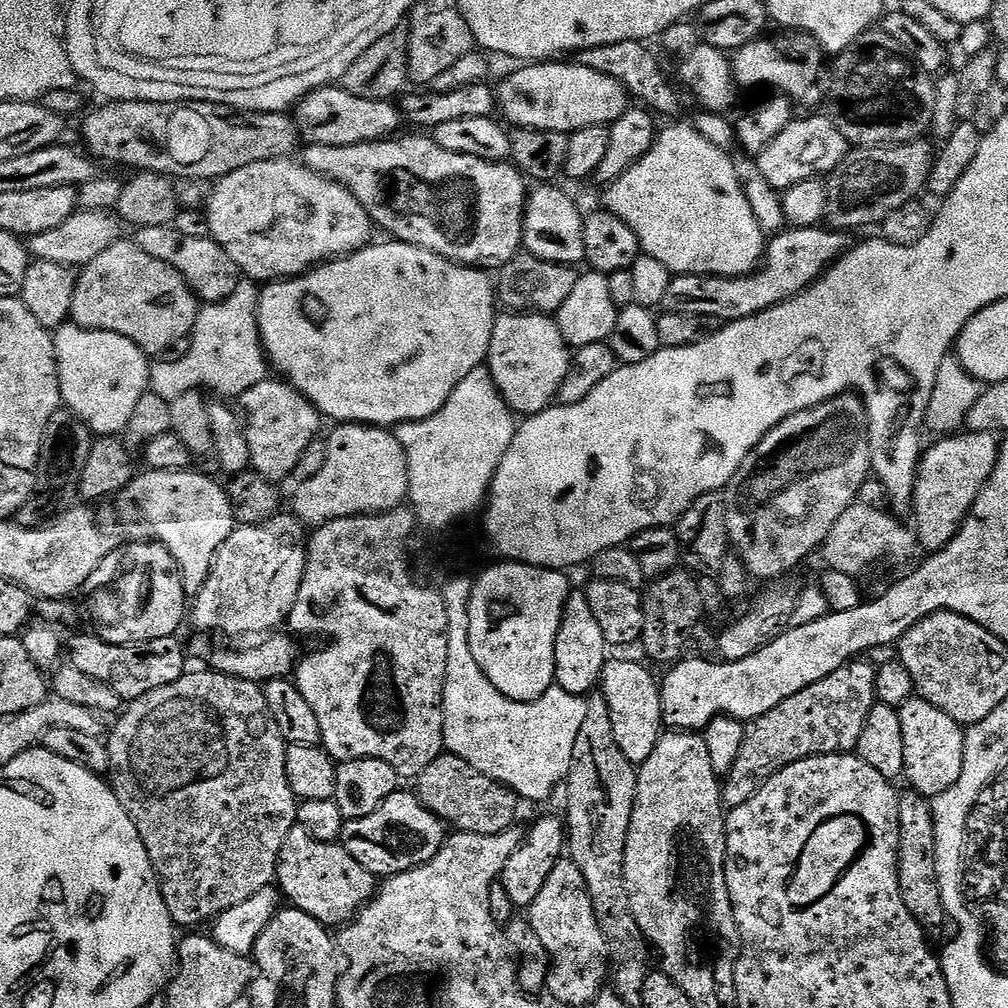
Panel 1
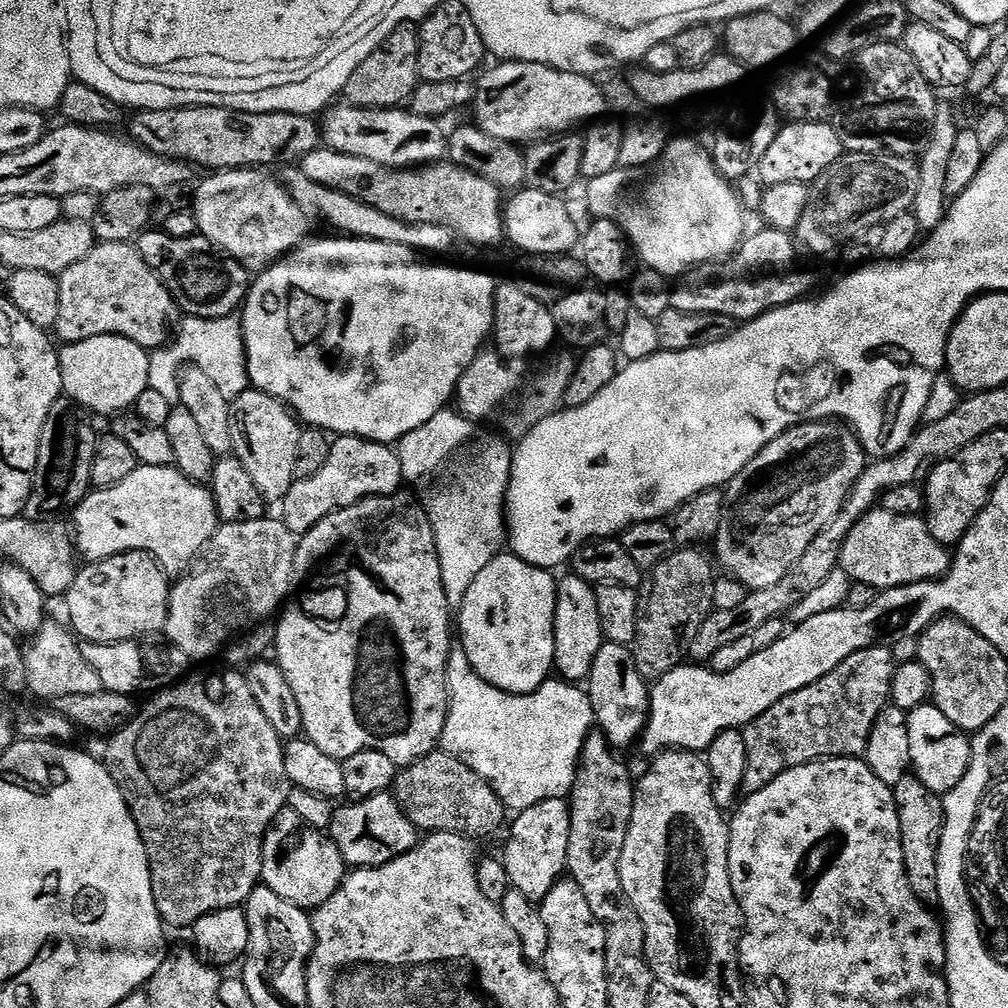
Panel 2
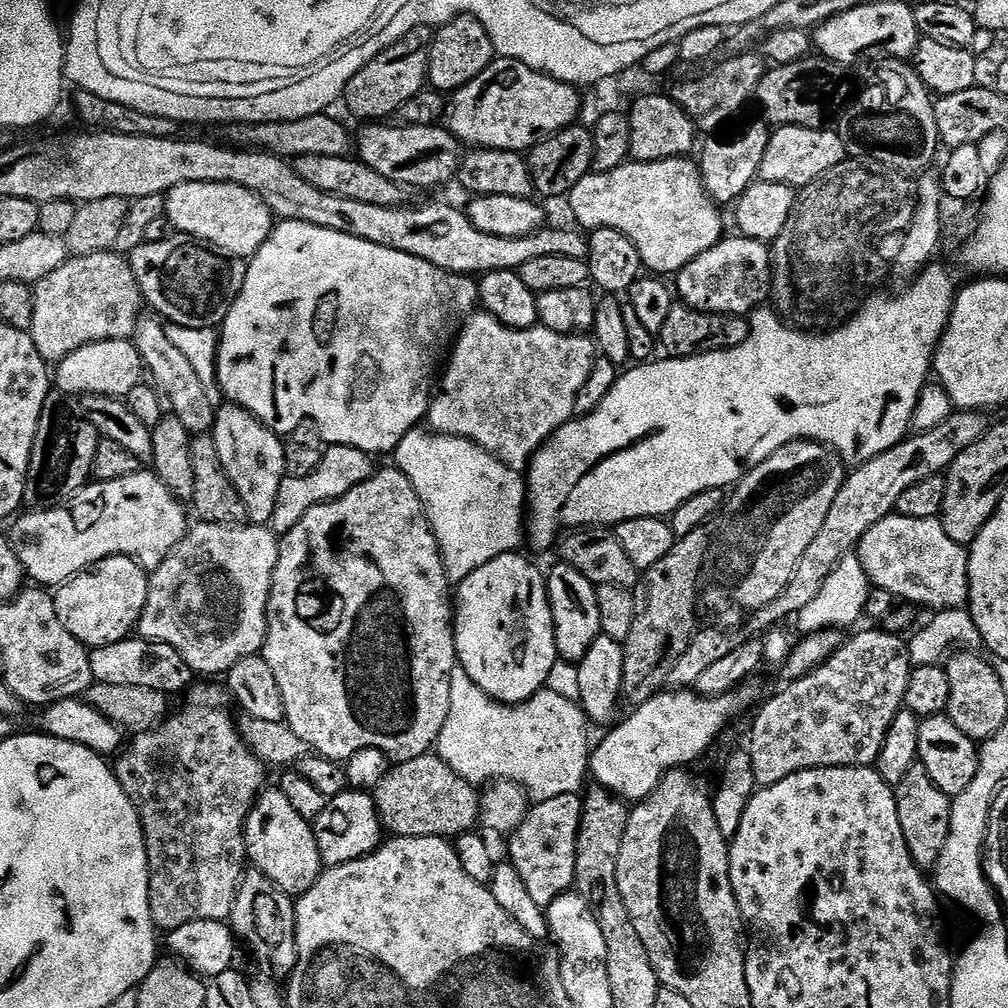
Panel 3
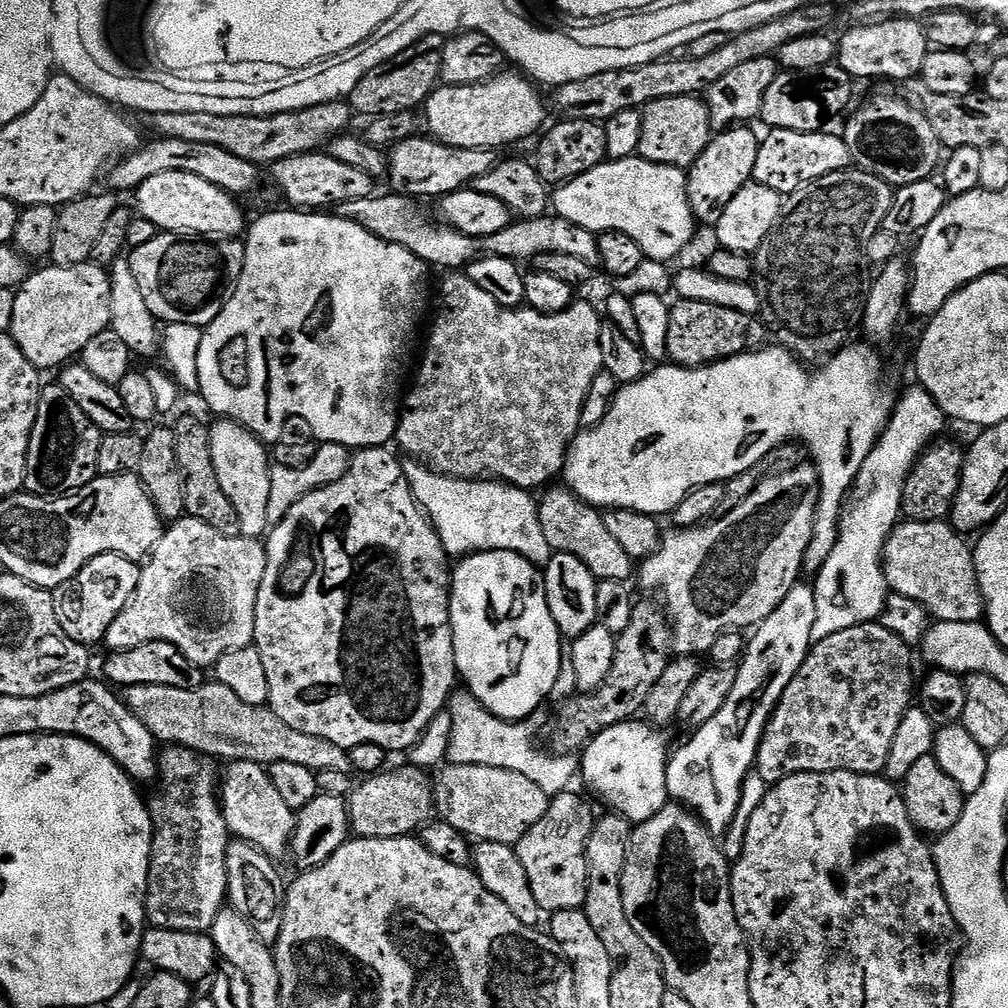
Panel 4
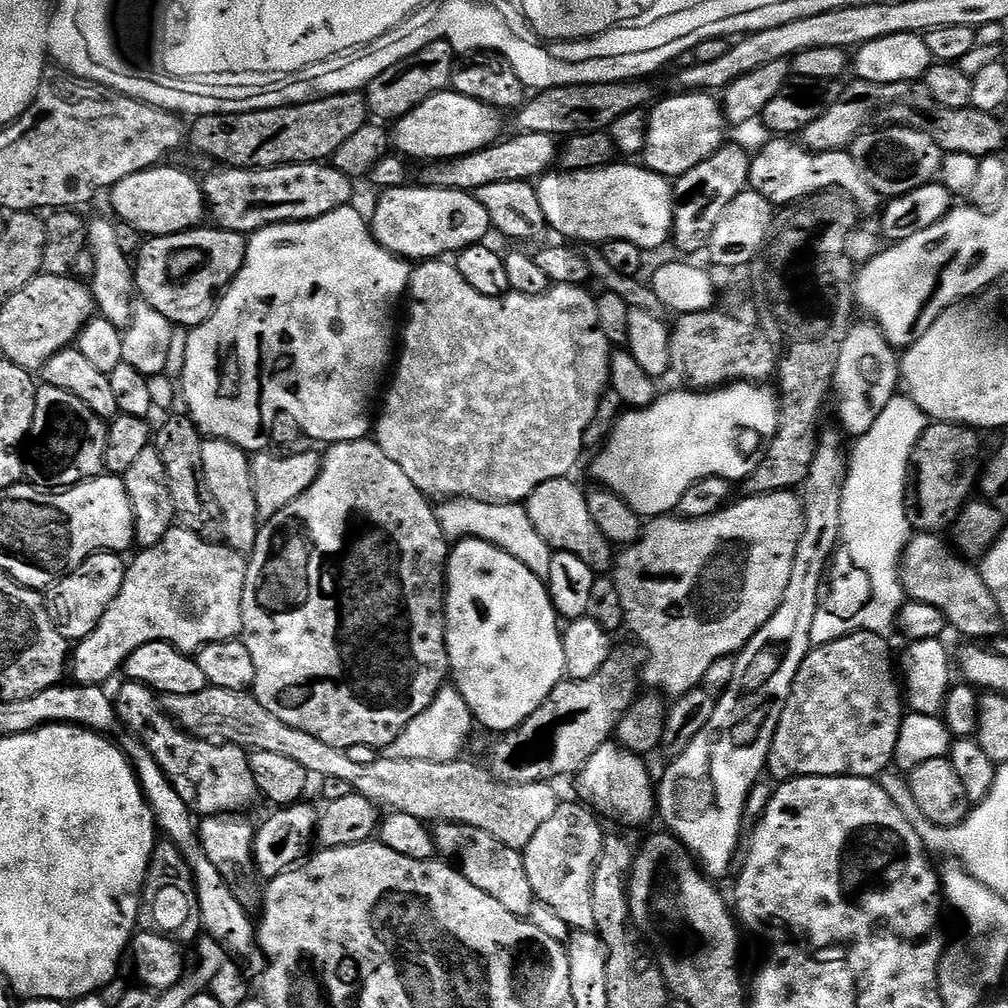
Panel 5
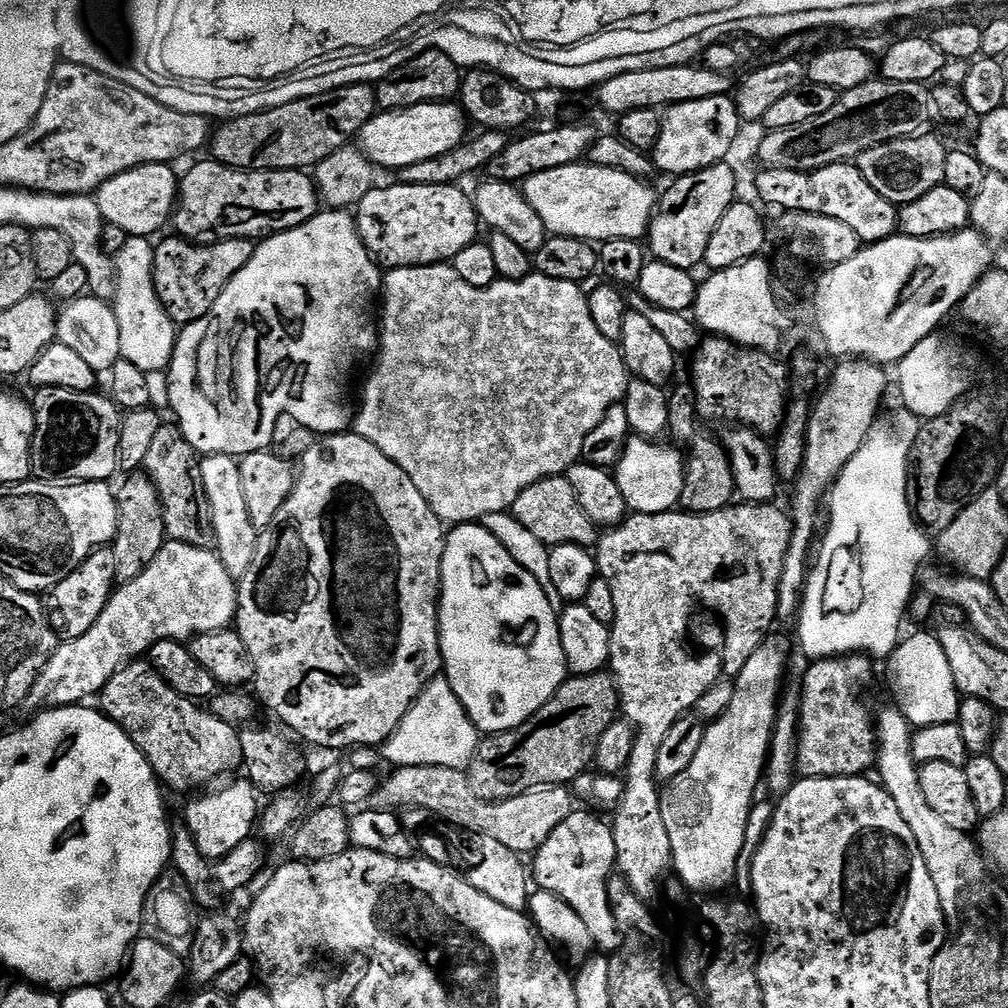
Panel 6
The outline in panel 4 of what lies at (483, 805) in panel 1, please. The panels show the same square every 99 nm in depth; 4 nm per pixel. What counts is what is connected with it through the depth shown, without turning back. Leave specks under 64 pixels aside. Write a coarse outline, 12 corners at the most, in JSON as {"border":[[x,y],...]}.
{"border":[[422,768],[369,775],[346,800],[353,837],[411,836],[433,819]]}

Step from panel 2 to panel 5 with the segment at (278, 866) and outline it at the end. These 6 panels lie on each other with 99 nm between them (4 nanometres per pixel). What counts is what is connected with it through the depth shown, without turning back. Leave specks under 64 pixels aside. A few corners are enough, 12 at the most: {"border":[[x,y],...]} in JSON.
{"border":[[124,682],[119,721],[201,817],[244,814],[261,792],[249,753],[180,727]]}

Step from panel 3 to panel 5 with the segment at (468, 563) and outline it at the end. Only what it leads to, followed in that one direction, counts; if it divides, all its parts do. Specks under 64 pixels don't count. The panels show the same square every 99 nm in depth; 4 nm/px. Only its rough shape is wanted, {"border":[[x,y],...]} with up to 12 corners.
{"border":[[444,500],[449,541],[490,542],[547,581],[554,553],[523,503]]}

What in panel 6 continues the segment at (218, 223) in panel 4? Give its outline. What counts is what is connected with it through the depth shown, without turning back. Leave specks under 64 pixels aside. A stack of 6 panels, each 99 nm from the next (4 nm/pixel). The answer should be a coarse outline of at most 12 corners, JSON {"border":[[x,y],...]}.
{"border":[[140,164],[94,196],[105,224],[155,237],[178,203],[172,164]]}

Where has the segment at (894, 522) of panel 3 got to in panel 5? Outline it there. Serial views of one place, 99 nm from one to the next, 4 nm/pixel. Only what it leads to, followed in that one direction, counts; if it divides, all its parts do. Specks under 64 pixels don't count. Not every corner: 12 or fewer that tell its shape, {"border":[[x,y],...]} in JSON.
{"border":[[935,532],[909,539],[907,599],[973,641],[1006,621],[975,563]]}

